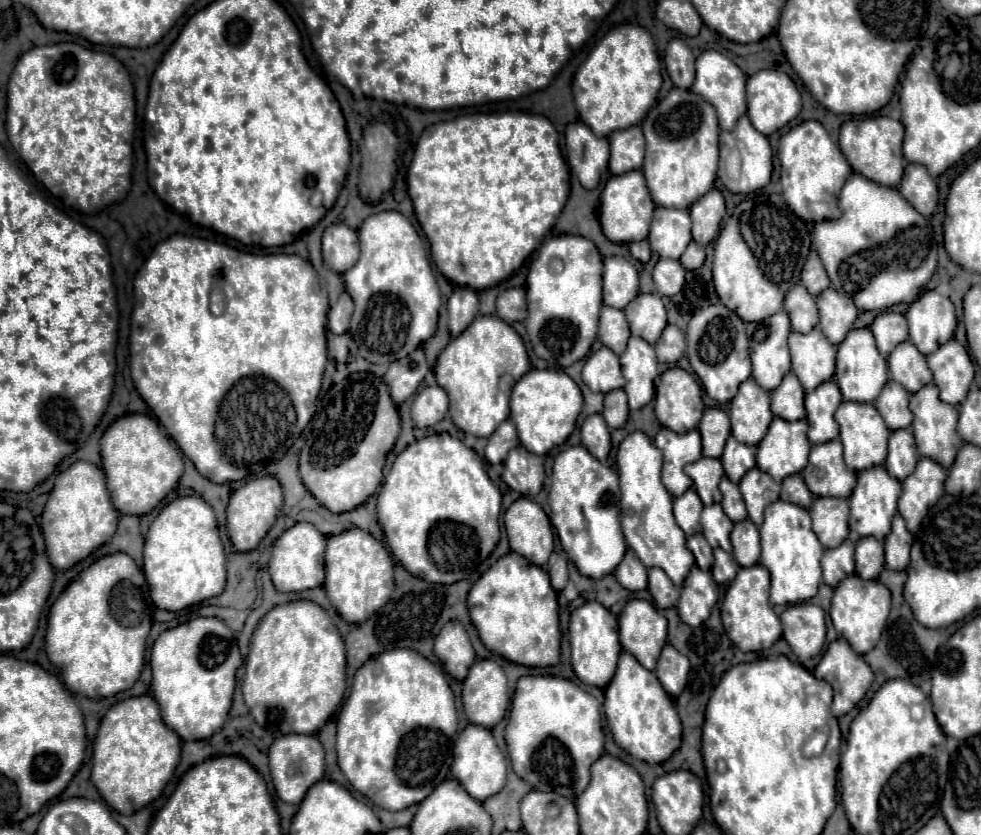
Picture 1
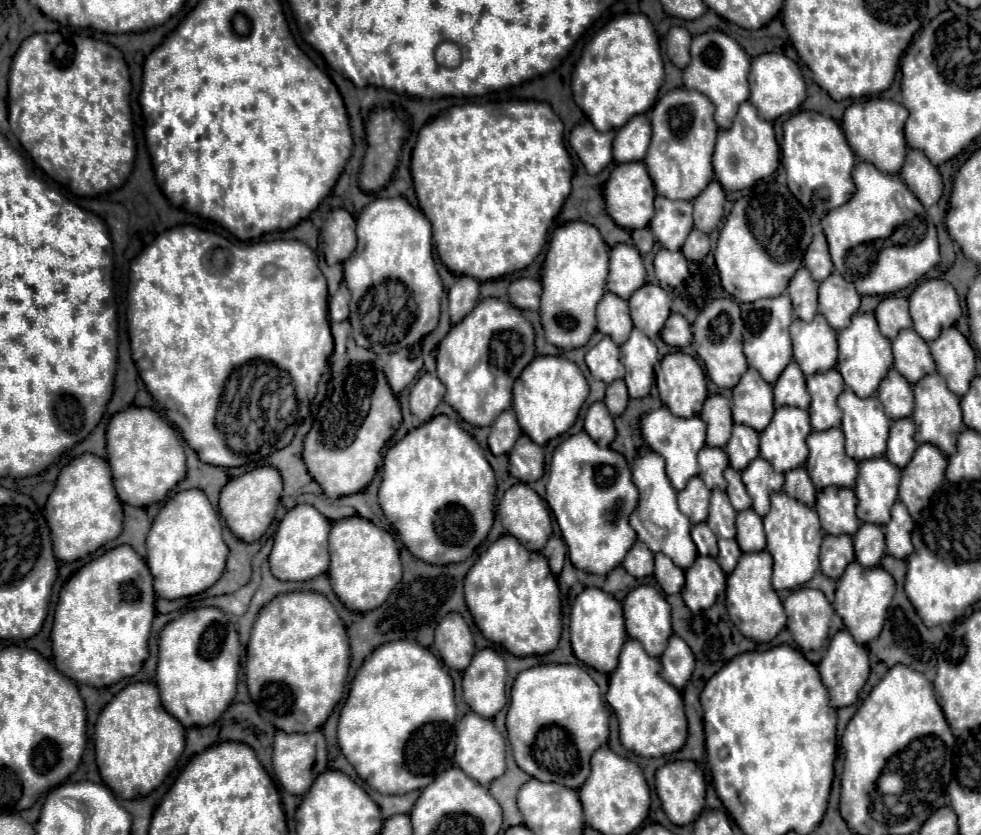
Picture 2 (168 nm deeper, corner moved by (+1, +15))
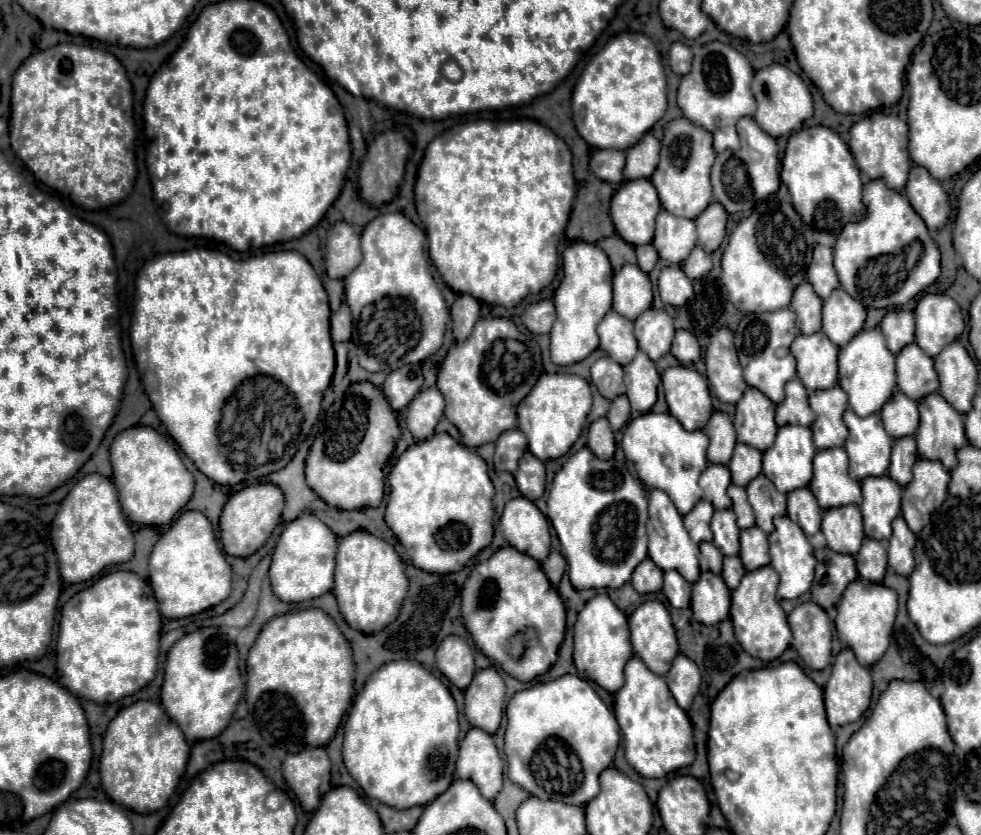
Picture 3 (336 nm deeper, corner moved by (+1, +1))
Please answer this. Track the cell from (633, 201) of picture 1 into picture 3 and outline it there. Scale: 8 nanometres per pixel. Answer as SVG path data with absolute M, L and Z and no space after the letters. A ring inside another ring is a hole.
M646 178L636 182L626 180L616 190L610 206L610 216L616 232L634 246L652 242L658 212L660 200L656 188Z

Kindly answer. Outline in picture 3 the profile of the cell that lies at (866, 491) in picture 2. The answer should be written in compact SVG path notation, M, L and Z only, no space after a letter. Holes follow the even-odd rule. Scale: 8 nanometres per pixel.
M888 476L864 478L864 482L862 482L864 502L860 504L860 510L864 516L866 536L870 536L874 540L888 540L892 536L892 520L900 514L900 496L902 496L902 488L896 486L896 482L892 482L892 478L888 478Z

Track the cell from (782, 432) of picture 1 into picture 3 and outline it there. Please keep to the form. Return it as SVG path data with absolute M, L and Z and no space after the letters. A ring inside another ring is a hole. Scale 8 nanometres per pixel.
M782 426L776 434L776 442L772 448L764 452L764 476L776 482L776 488L784 494L808 486L812 480L812 458L816 454L816 446L812 442L812 430L808 426Z

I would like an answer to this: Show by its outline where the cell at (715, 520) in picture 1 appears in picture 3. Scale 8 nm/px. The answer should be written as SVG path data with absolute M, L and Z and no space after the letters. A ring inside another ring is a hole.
M718 510L712 518L714 544L724 556L736 556L740 552L740 528L736 526L736 514L732 510Z

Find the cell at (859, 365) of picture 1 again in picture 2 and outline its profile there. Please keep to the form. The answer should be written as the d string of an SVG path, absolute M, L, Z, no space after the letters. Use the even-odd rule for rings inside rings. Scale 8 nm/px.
M854 314L848 328L838 332L840 356L836 362L836 370L842 374L846 386L856 392L856 396L872 396L884 378L884 372L892 366L892 350L890 340L880 336L874 314Z

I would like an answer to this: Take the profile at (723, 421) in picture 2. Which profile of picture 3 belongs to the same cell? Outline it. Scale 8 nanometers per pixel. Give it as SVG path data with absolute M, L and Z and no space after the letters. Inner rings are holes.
M714 412L704 432L710 438L708 460L712 464L728 464L736 446L736 430L730 416L724 412Z

